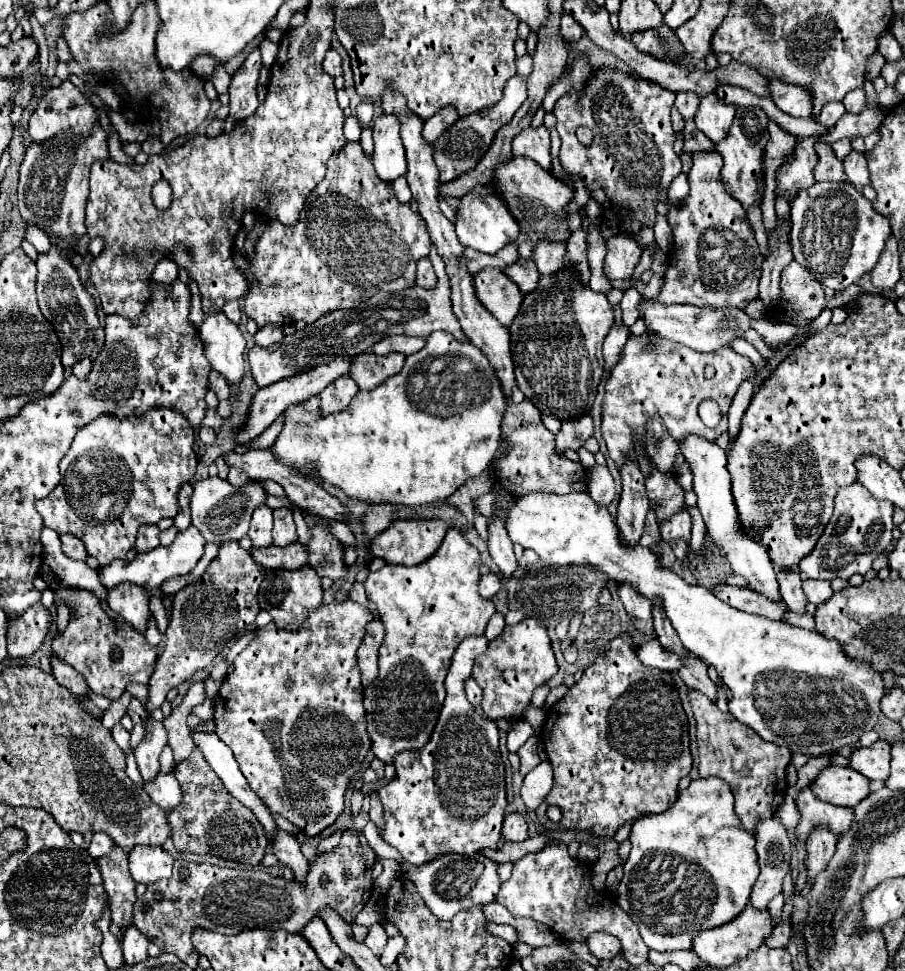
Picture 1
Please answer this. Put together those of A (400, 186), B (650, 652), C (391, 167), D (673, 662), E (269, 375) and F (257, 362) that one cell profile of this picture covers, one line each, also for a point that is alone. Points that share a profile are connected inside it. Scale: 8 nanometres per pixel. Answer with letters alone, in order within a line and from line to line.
A
B D
C
E F

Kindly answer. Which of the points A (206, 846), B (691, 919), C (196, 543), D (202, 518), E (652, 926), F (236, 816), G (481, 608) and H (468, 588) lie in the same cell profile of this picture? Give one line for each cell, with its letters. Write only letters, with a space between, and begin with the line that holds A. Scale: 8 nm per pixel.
A F
B E
C
D
G H

